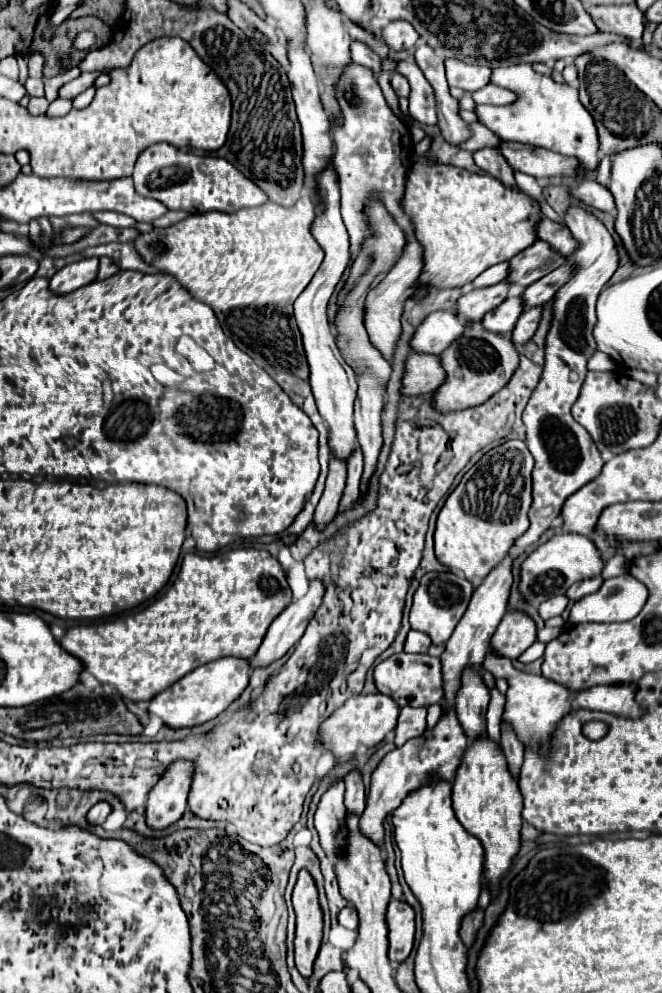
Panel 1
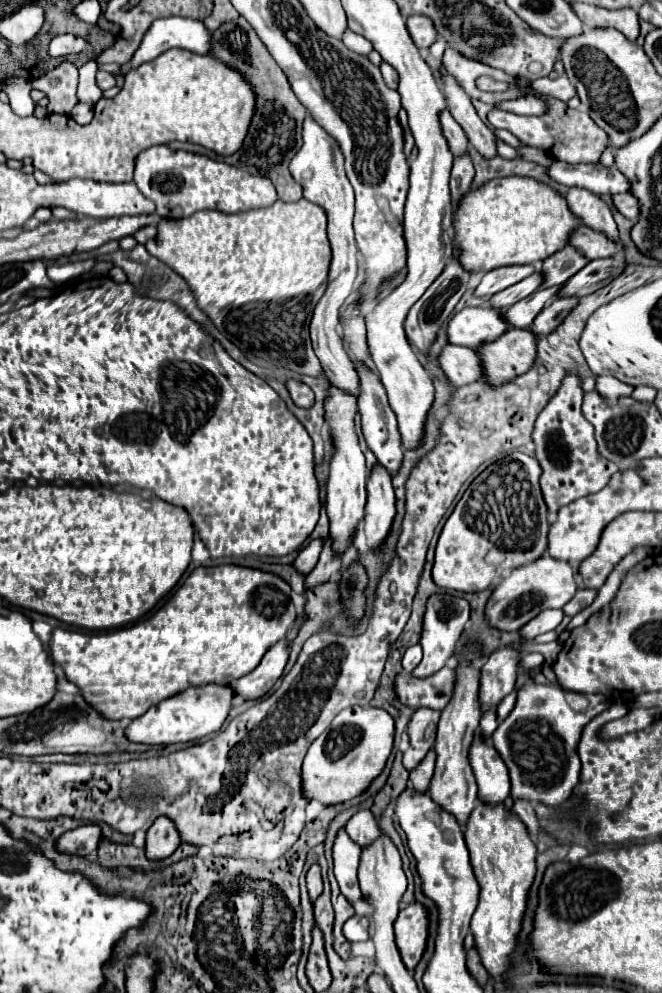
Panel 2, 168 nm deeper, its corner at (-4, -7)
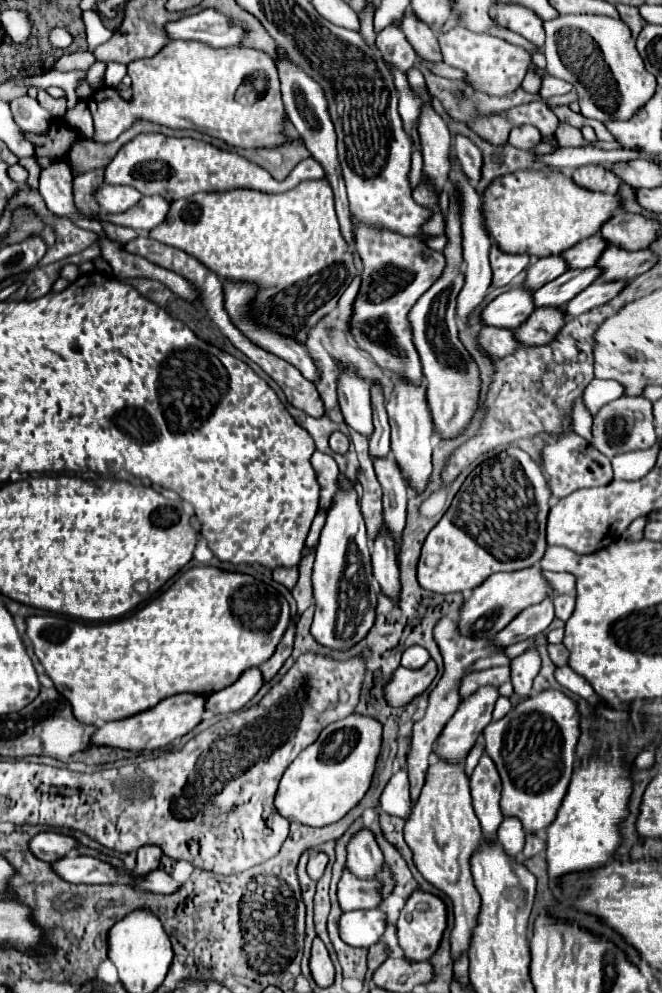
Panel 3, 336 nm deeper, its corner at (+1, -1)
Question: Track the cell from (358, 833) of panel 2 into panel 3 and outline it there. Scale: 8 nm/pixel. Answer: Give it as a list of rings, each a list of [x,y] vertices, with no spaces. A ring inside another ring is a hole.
[[[369,827],[359,829],[347,843],[347,867],[359,879],[371,879],[383,865],[383,853]]]

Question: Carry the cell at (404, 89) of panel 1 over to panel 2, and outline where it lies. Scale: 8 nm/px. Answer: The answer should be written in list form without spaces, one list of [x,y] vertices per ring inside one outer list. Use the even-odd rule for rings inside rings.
[[[382,61],[382,63],[380,63],[380,69],[382,69],[382,75],[384,75],[384,81],[386,81],[390,87],[394,87],[394,89],[396,89],[396,83],[398,83],[396,69],[394,69],[390,63],[386,63],[386,61]]]

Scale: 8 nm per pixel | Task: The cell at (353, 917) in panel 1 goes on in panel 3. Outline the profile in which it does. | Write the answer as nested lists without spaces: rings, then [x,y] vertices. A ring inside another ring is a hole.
[[[361,909],[341,915],[339,935],[347,945],[371,947],[387,929],[387,915],[379,909]]]

